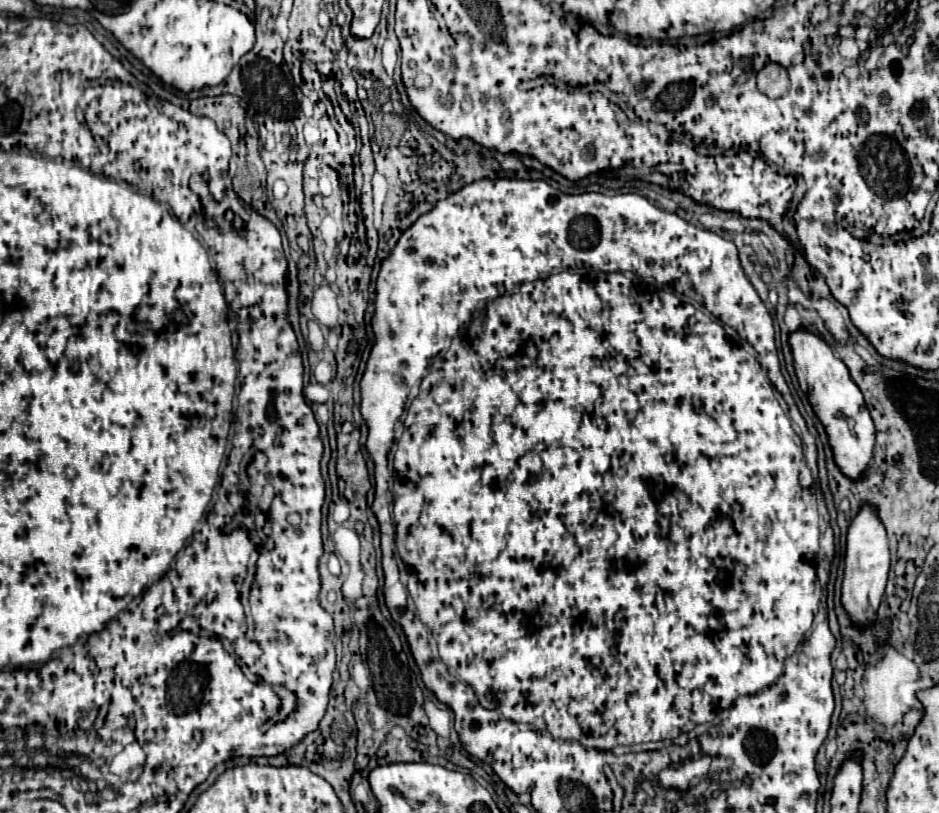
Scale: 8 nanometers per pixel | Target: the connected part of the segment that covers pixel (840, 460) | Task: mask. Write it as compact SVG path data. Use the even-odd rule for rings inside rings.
M800 328L796 332L790 332L788 342L792 348L794 370L796 370L800 388L806 392L816 416L826 428L828 442L832 446L836 464L846 476L858 478L870 464L872 448L874 448L874 434L876 434L870 412L866 410L862 392L850 378L846 364L834 354L834 350L828 346L828 342L818 332Z

